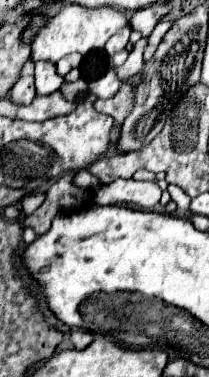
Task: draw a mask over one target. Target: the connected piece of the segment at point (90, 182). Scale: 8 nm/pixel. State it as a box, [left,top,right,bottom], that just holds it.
[74,170,100,190]

